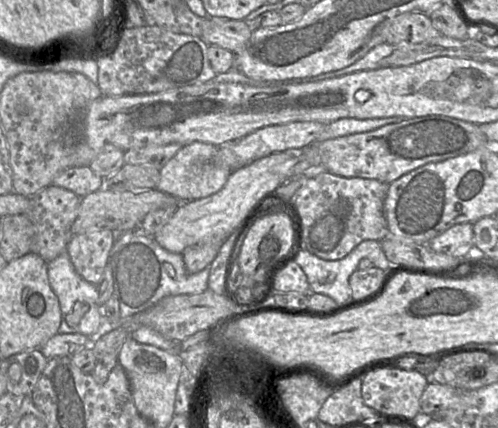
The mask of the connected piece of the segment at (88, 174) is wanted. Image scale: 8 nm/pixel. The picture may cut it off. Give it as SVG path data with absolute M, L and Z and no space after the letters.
M88 166L69 167L57 174L52 185L65 188L84 197L103 187L104 178L97 175Z

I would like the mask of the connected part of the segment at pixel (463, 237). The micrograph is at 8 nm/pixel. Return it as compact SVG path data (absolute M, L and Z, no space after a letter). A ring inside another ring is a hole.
M473 223L453 225L426 244L437 253L465 256L474 246Z

